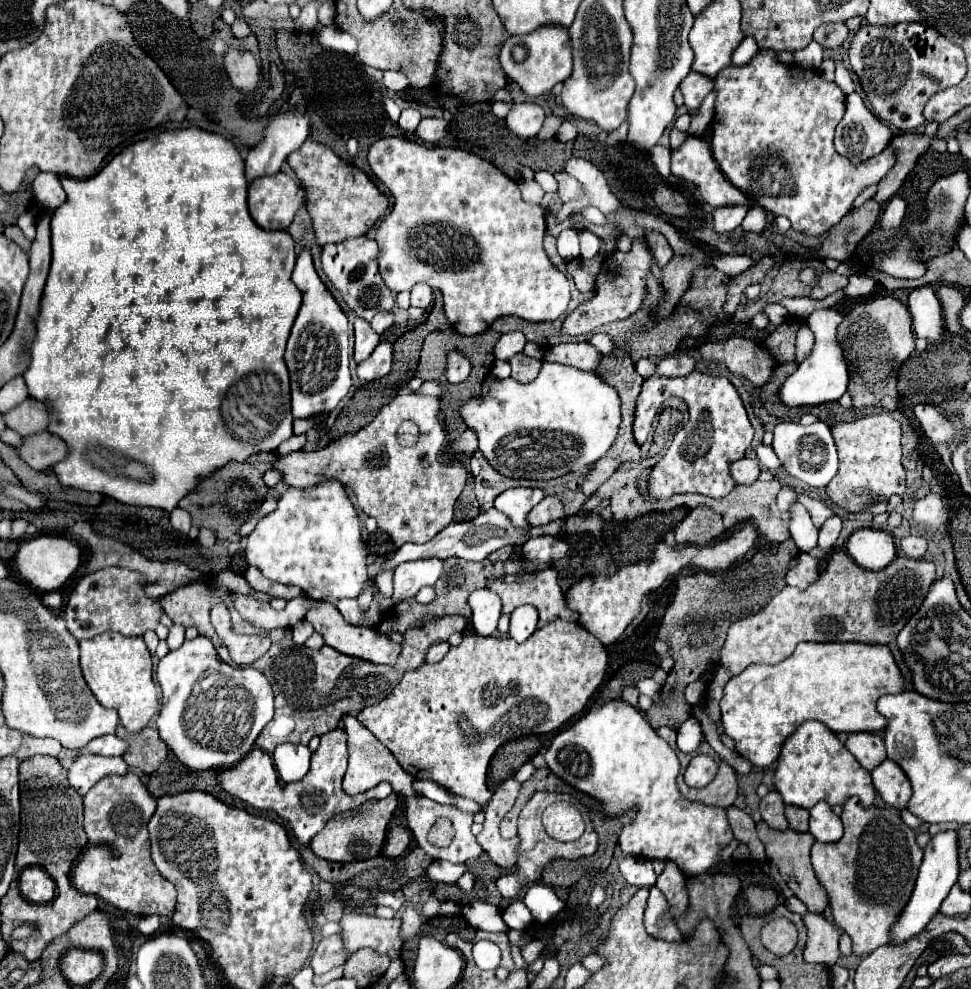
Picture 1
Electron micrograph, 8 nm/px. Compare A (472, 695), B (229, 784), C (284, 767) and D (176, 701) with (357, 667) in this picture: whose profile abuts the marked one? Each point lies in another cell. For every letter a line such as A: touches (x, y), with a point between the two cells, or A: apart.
A: touches (393, 690)
B: touches (264, 749)
C: touches (289, 742)
D: touches (274, 700)

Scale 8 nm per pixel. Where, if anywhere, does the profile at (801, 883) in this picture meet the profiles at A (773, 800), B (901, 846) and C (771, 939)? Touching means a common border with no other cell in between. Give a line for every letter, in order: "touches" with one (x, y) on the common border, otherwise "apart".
A: touches (773, 829)
B: touches (815, 874)
C: apart

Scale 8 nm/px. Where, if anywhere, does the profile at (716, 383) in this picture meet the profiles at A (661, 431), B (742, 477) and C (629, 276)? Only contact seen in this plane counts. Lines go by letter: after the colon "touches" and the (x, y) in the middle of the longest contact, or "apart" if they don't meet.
A: touches (669, 440)
B: touches (731, 472)
C: apart

